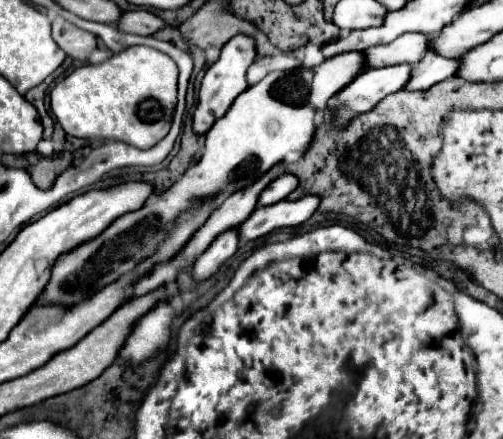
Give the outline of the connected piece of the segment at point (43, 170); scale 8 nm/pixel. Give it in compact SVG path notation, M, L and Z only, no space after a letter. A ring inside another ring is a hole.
M63 152L57 156L27 156L25 168L39 188L51 188L55 178L71 166L71 160L71 152Z

